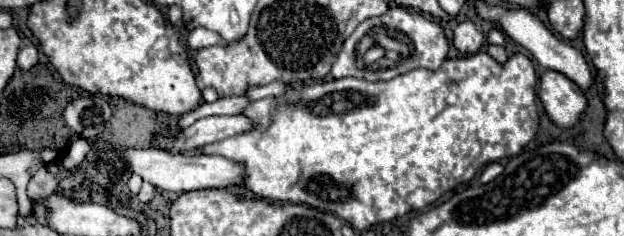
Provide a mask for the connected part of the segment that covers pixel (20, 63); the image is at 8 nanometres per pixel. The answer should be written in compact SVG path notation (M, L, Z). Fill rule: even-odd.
M35 45L23 47L23 49L19 51L19 55L17 55L17 67L19 67L21 71L29 71L35 63L37 63L37 49L35 49Z

